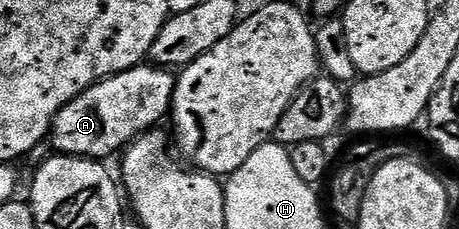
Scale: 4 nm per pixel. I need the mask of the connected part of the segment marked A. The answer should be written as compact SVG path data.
M142 63L97 81L58 111L51 130L51 142L57 148L54 150L67 157L87 157L91 161L116 158L132 141L158 128L161 120L170 116L176 86L177 77L170 70L152 63Z

